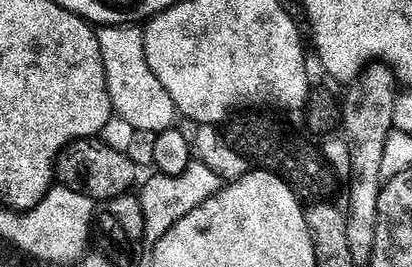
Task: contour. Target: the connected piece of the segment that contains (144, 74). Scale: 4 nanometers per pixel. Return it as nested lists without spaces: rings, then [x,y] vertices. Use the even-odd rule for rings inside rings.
[[[105,24],[97,30],[99,48],[103,52],[103,64],[107,72],[107,88],[113,101],[116,117],[127,125],[133,125],[135,130],[151,129],[155,131],[172,130],[178,125],[177,106],[171,100],[167,88],[159,84],[159,76],[151,72],[151,64],[147,64],[145,51],[145,31],[137,24]]]

